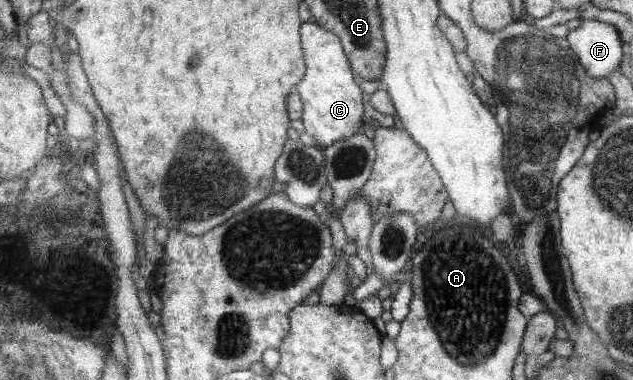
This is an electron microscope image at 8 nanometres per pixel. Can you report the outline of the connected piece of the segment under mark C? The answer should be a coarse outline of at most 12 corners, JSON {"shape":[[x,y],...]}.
{"shape":[[301,22],[295,87],[324,149],[358,133],[363,95],[340,38]]}

